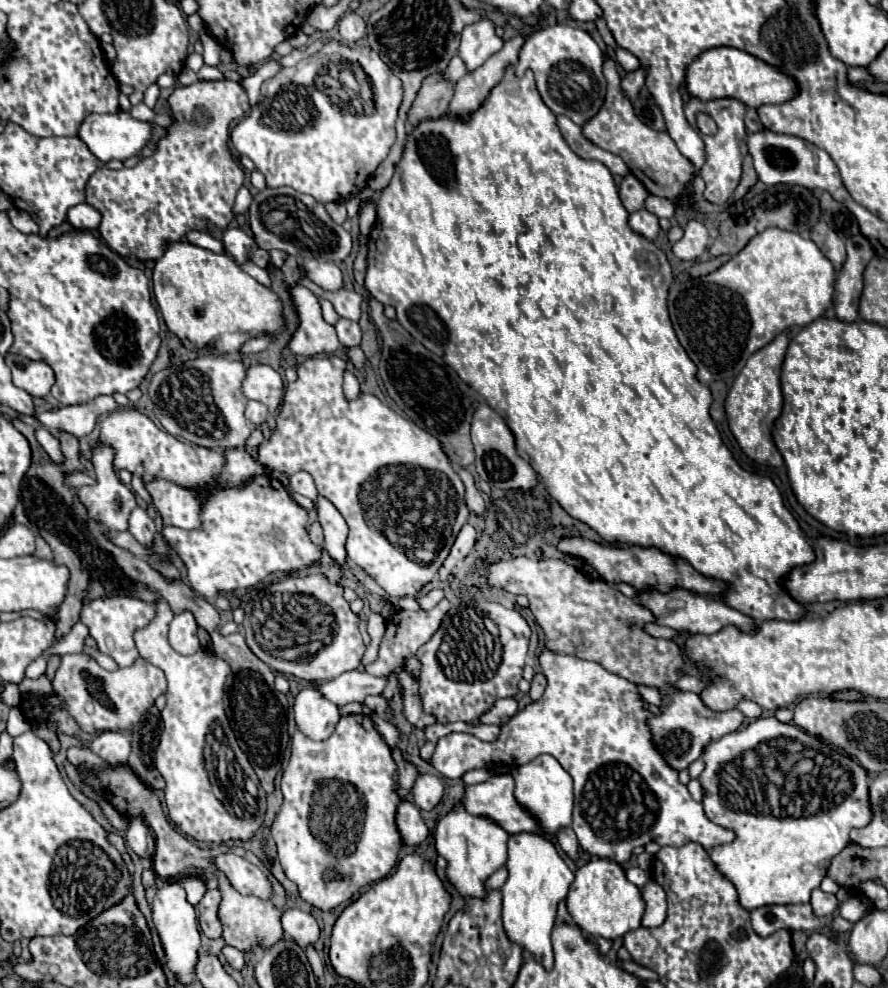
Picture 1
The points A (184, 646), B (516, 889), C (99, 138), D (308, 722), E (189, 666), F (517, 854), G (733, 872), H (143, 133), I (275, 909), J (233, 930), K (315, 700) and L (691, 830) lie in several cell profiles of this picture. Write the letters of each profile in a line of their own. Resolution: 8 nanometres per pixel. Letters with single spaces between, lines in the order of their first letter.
A
B F
C H
D K
E
G
I J
L

